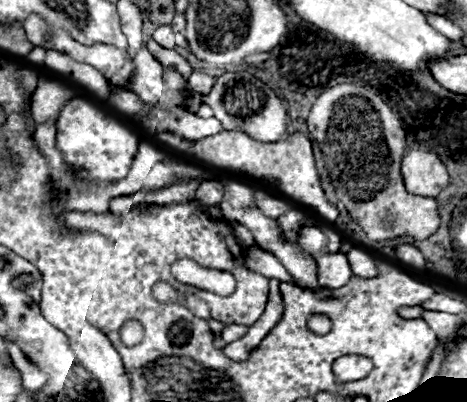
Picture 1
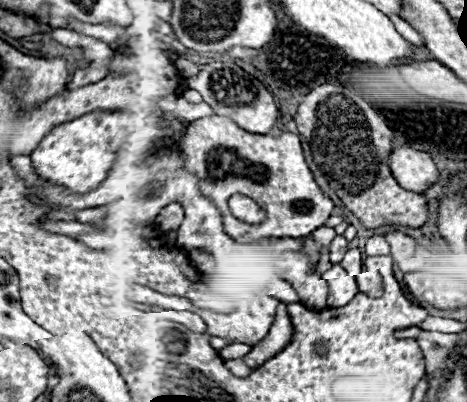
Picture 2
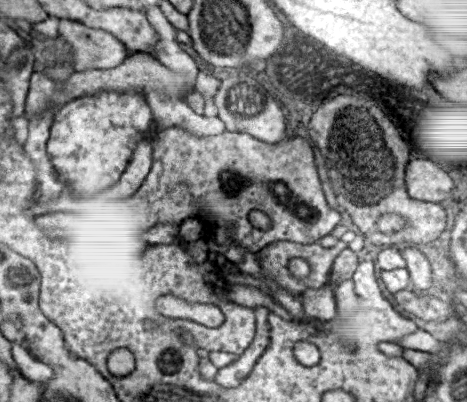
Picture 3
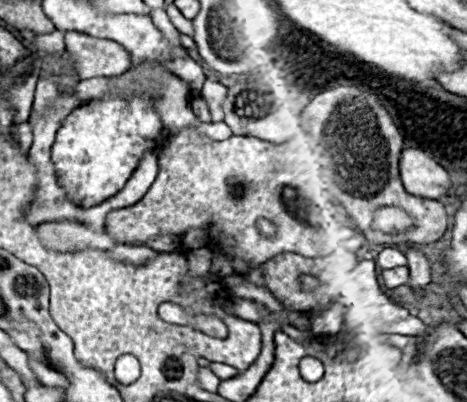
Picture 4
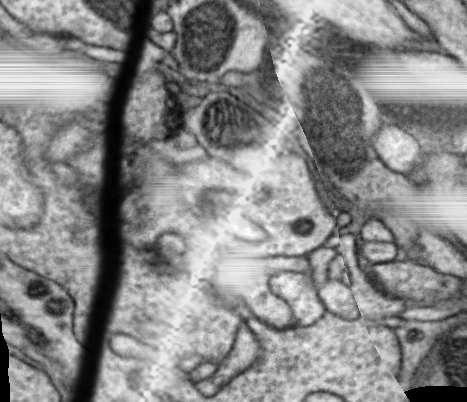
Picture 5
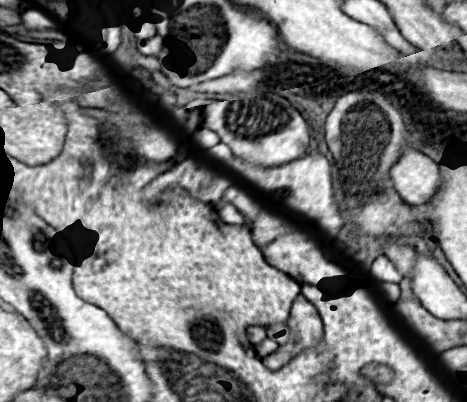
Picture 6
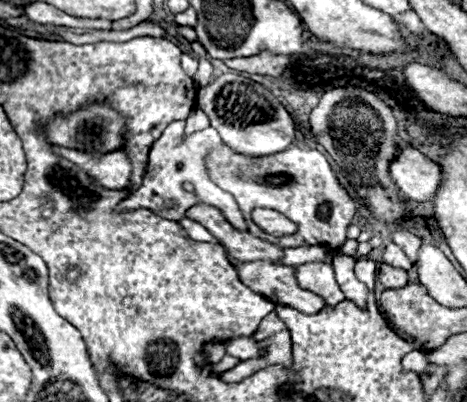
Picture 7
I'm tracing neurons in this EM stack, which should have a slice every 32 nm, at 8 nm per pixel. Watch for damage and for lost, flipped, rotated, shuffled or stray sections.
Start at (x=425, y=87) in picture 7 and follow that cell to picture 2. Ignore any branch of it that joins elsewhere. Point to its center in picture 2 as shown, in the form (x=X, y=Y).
(x=434, y=80)

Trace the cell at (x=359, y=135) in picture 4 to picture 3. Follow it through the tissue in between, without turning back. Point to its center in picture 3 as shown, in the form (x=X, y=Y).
(x=365, y=153)

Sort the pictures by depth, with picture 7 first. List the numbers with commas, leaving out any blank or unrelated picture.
7, 6, 5, 2, 1, 3, 4

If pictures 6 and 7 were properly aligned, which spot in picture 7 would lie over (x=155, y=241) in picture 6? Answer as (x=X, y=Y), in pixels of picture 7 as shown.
(x=126, y=254)

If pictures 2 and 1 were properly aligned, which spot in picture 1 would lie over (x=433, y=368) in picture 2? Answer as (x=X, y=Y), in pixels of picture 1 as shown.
(x=446, y=349)

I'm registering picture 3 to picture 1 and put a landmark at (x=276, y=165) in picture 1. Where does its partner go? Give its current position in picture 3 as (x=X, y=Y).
(x=280, y=167)

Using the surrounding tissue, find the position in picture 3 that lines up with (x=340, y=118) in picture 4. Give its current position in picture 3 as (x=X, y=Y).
(x=343, y=132)

